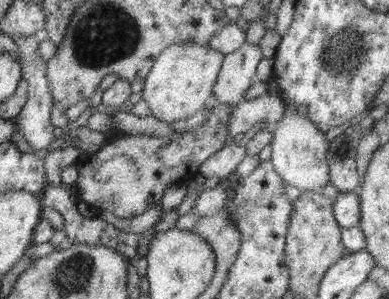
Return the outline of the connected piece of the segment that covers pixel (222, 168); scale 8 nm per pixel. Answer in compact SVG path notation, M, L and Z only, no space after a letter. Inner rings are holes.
M229 141L220 150L210 155L199 168L199 172L205 177L227 177L237 169L237 165L245 159L246 147Z

